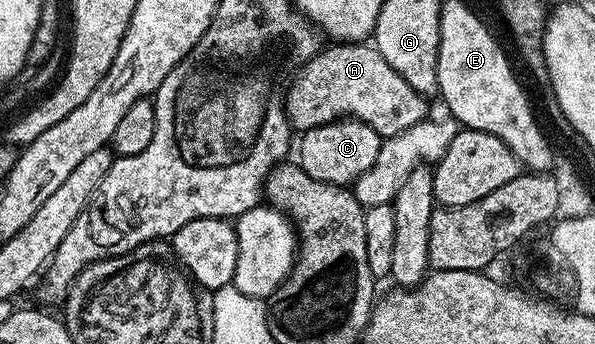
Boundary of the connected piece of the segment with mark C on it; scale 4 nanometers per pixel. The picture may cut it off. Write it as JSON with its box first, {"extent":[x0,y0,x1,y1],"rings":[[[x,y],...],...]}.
{"extent":[299,118,382,186],"rings":[[[342,118],[331,124],[313,128],[300,137],[301,157],[299,163],[304,172],[319,182],[349,186],[357,177],[371,168],[379,158],[382,137],[362,120]]]}

